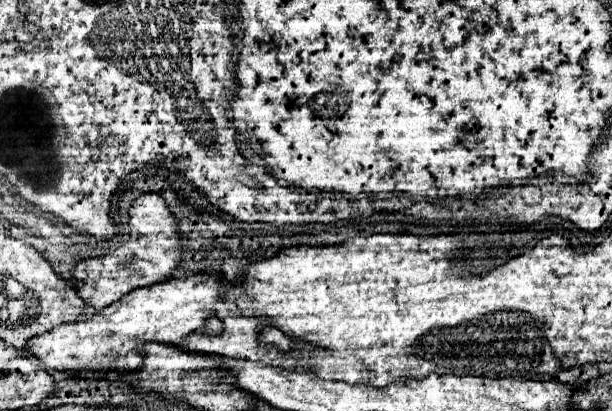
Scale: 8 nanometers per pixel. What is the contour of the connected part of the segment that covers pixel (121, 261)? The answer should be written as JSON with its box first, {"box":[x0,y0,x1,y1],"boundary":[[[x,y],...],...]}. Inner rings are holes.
{"box":[76,194,180,310],"boundary":[[[142,194],[134,200],[130,208],[130,238],[116,248],[112,254],[102,258],[82,260],[76,264],[76,288],[78,296],[94,310],[110,306],[128,294],[128,286],[144,286],[144,282],[162,282],[168,280],[170,272],[180,264],[180,238],[176,232],[176,220],[166,208],[164,200],[158,194]]]}

